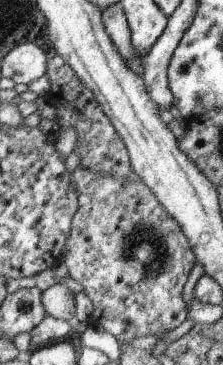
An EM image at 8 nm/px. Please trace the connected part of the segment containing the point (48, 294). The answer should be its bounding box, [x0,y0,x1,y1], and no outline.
[40,281,75,324]

